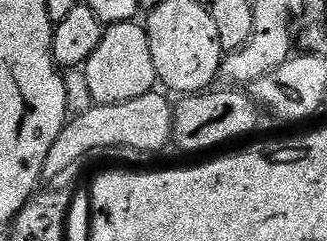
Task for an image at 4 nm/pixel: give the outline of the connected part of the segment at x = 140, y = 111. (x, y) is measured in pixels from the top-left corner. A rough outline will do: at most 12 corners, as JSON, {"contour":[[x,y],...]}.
{"contour":[[165,94],[77,112],[44,161],[65,176],[89,151],[162,151],[174,107]]}

